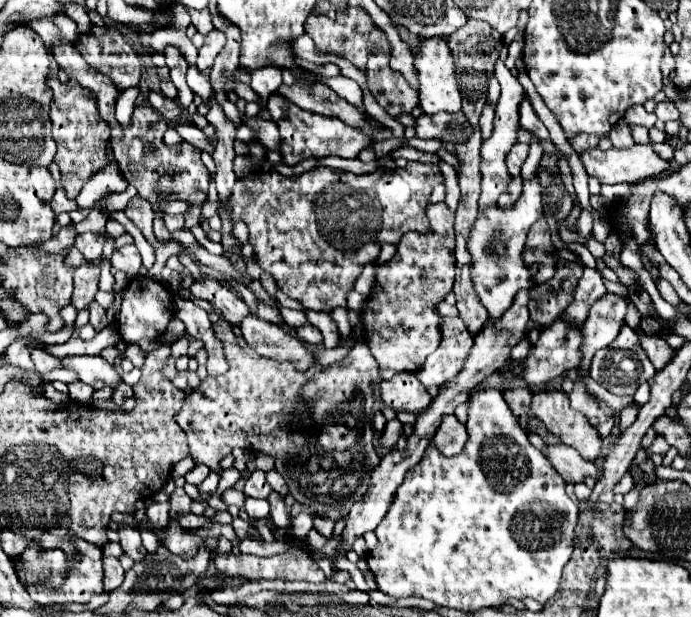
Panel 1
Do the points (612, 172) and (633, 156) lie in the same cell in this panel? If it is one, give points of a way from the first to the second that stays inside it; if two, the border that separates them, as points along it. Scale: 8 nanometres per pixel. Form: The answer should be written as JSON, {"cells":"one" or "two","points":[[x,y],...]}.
{"cells":"one","points":[[621,161]]}

